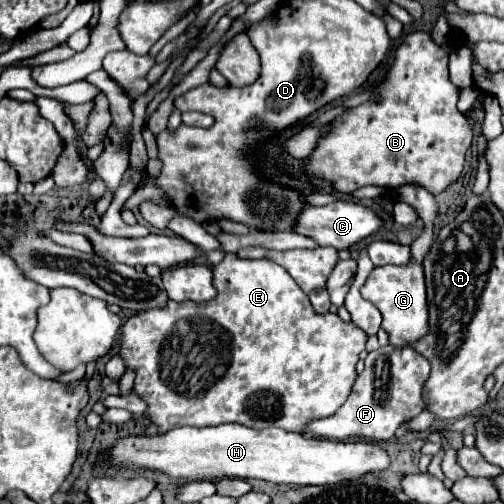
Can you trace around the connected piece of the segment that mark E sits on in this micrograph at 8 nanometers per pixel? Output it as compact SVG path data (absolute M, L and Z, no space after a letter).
M227 253L223 261L215 267L213 287L217 289L217 295L207 303L195 303L195 301L173 301L165 307L147 309L143 313L137 313L129 317L129 321L123 325L121 333L121 351L119 355L125 359L127 367L135 369L135 393L149 405L145 417L151 423L157 423L161 427L161 433L181 427L181 425L193 425L193 427L209 427L209 425L221 425L221 423L239 423L251 429L267 429L267 427L281 427L285 431L301 431L311 419L329 417L333 415L349 397L351 387L357 379L355 365L359 361L359 353L365 349L367 333L361 331L355 323L345 323L335 313L319 315L313 311L307 295L297 287L293 277L277 263L269 259L241 259L235 253Z

